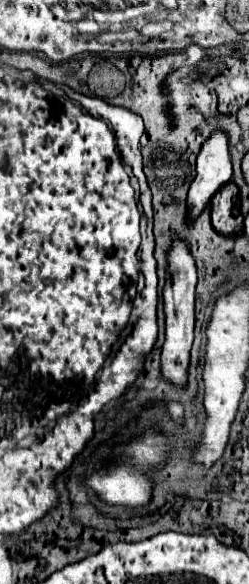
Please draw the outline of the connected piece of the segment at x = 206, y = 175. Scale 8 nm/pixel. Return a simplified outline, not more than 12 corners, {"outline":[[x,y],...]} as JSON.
{"outline":[[216,129],[196,159],[188,221],[232,179],[228,133]]}

